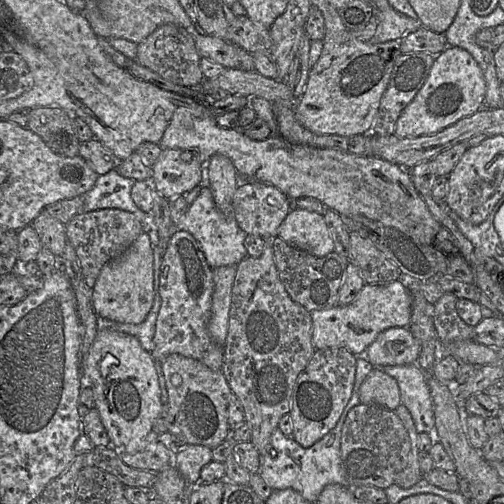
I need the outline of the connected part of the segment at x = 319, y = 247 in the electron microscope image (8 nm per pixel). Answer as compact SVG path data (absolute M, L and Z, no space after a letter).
M291 209L278 228L278 237L315 257L323 257L334 251L324 217L315 212Z

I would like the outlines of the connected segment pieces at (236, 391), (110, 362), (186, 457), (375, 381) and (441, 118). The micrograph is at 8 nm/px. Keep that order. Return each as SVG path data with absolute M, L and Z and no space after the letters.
M274 238L264 239L264 250L260 257L246 256L236 266L222 365L222 372L232 393L243 405L245 422L252 429L251 442L259 451L261 458L270 442L272 433L278 428L281 417L290 413L296 380L316 350L312 344L311 312L290 298L279 279L273 256L273 240Z
M100 329L90 347L83 369L84 385L89 385L94 393L95 408L109 435L111 446L119 452L136 454L145 449L145 440L161 412L161 389L158 381L156 361L151 352L146 351L140 341L127 333Z
M187 445L174 456L174 465L191 486L200 484L201 470L212 461L212 449L203 445Z
M377 368L361 384L359 398L363 404L375 404L392 411L401 404L397 381Z
M448 46L434 57L425 83L396 122L393 134L399 138L435 134L484 107L487 83L471 53L458 46Z

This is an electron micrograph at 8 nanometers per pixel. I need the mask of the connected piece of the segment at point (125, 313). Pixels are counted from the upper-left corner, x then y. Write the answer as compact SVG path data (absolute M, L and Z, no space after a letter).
M142 232L121 255L103 266L92 295L93 309L99 318L127 324L144 322L153 304L153 260L149 235Z

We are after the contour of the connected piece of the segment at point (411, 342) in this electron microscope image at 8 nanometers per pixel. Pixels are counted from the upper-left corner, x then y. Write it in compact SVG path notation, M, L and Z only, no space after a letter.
M394 327L378 334L365 351L366 359L374 367L417 364L420 344L408 327Z

